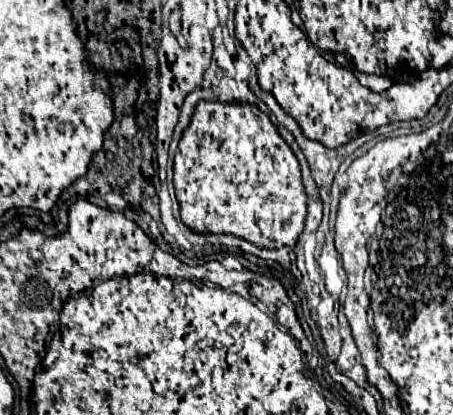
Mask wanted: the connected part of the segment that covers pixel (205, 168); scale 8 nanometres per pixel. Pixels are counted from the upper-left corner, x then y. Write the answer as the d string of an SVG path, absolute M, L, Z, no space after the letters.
M199 103L183 139L179 141L173 181L181 205L181 221L193 231L229 233L267 249L295 245L303 231L307 195L301 183L299 161L279 135L277 127L257 109L257 105L235 107L229 103Z

